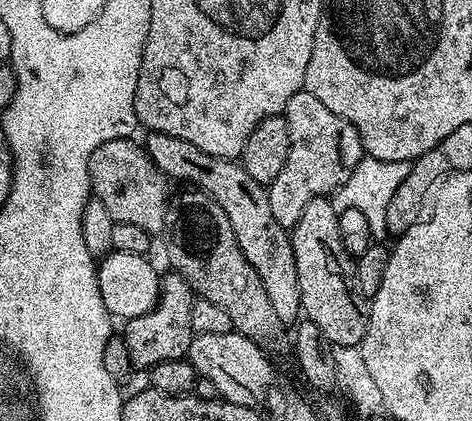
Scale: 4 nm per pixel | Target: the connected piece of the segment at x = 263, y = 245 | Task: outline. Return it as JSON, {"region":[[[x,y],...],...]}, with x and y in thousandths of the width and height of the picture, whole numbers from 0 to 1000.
{"region":[[[318,314],[311,325],[305,333],[309,363],[345,418],[362,430],[388,428],[394,435],[388,439],[436,456],[460,480],[466,499],[483,508],[500,575],[508,575],[508,594],[534,641],[542,641],[559,679],[559,698],[568,698],[568,717],[576,717],[576,736],[585,736],[585,755],[593,755],[593,765],[608,774],[629,772],[640,720],[636,670],[627,660],[627,613],[614,582],[614,551],[597,542],[585,518],[576,518],[570,454],[542,432],[542,423],[534,423],[534,413],[525,413],[511,387],[432,366],[415,356],[407,337],[390,337],[390,328],[364,328],[345,314]]]}

